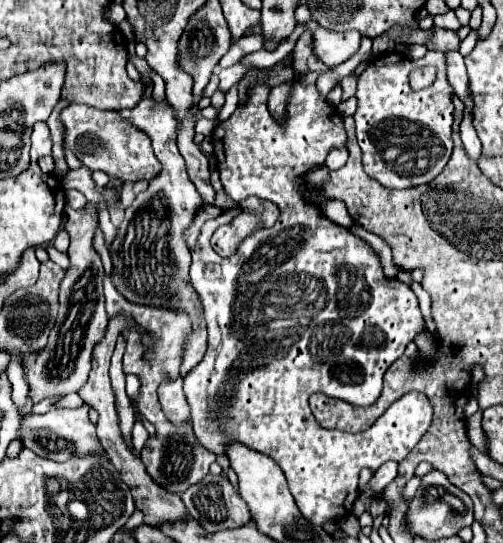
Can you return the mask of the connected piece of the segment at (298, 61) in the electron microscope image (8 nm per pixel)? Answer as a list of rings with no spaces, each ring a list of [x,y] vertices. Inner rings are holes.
[[[303,32],[297,40],[297,44],[295,44],[295,50],[293,50],[293,70],[295,70],[295,74],[329,70],[327,66],[323,66],[323,62],[317,62],[317,58],[313,58],[313,52],[309,50],[309,42],[311,42],[311,32]]]

